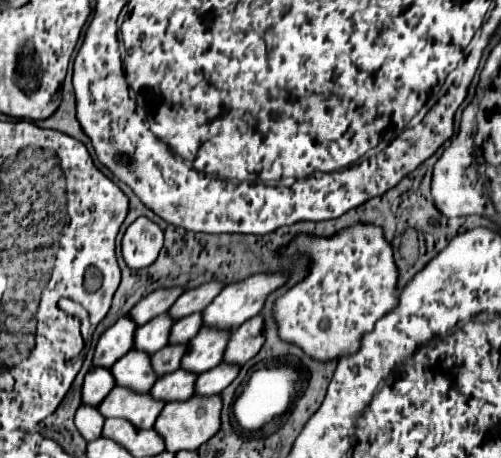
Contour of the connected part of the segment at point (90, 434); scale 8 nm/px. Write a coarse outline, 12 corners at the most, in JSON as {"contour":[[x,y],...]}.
{"contour":[[83,404],[75,426],[87,442],[101,436],[103,414]]}

